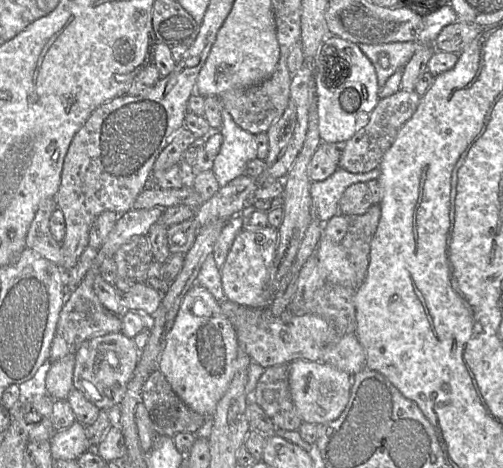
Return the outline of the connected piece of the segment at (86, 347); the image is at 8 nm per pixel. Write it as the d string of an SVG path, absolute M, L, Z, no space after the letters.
M121 332L96 336L84 341L74 355L73 387L100 410L115 411L139 361L140 351L133 339Z

